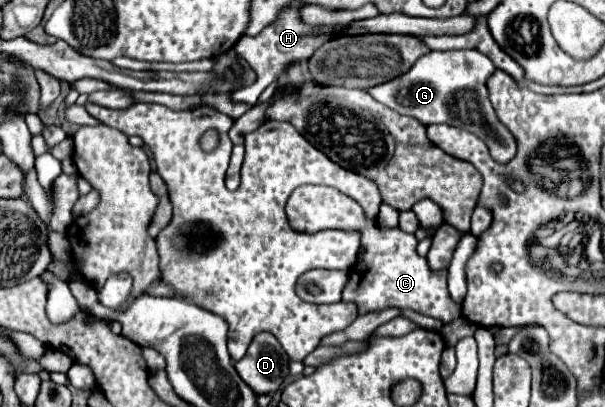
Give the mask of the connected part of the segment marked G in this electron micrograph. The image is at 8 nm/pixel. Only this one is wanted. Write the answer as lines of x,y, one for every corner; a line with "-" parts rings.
469,49
429,51
413,65
413,69
409,69
409,73
383,85
371,87
369,93
379,103
401,115
415,117
425,127
433,123
449,123
463,127
473,135
479,135
479,139
489,147
491,157
499,163
507,163
517,153
517,141
513,139
513,133
497,119
495,109
489,101
487,81
493,73
495,65
483,53

